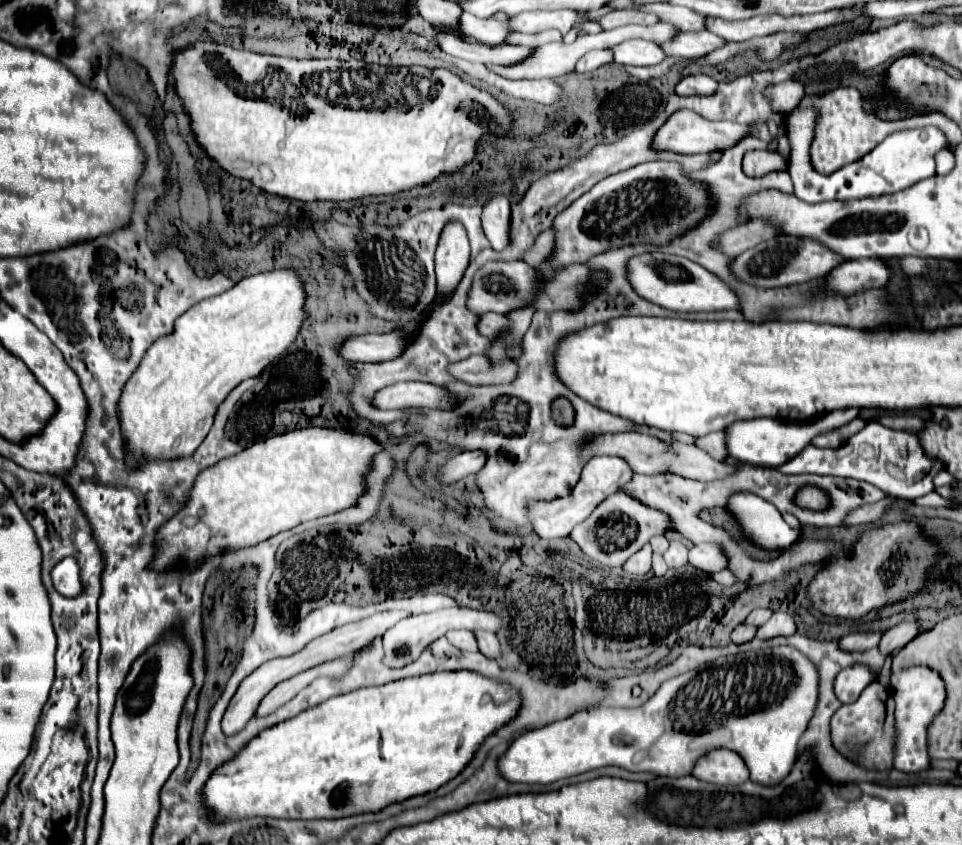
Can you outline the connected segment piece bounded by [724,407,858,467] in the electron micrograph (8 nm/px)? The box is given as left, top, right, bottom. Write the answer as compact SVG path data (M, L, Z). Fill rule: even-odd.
M848 407L848 409L836 409L830 411L818 419L814 419L812 423L780 423L776 419L768 419L768 417L756 417L756 419L748 419L748 421L736 421L732 425L728 425L724 429L726 433L726 449L728 455L740 463L748 463L748 465L762 465L762 467L780 467L782 463L786 463L788 459L792 459L794 455L798 455L806 445L810 445L810 439L830 431L838 425L844 425L848 421L852 421L858 415L858 409Z

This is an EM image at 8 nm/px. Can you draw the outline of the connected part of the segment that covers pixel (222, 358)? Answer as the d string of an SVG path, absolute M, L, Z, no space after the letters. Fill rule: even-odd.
M268 271L238 281L222 295L210 297L194 305L182 317L176 319L174 331L156 339L144 353L138 369L132 373L122 389L118 401L118 421L124 437L126 465L138 469L154 459L182 459L194 455L194 451L206 439L214 413L226 395L242 381L258 377L264 367L296 339L304 321L304 289L294 271Z

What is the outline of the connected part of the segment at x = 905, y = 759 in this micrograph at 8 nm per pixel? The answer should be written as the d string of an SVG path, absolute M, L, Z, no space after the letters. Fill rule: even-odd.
M912 667L906 671L898 671L890 675L890 692L895 701L894 721L896 721L896 745L894 745L894 769L904 773L916 773L928 769L928 753L926 753L926 727L930 719L942 709L944 703L944 683L938 673L926 667Z

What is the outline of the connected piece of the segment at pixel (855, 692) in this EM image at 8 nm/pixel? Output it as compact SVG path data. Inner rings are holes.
M848 667L840 671L834 679L834 693L842 704L849 704L858 699L862 689L876 679L868 667Z

